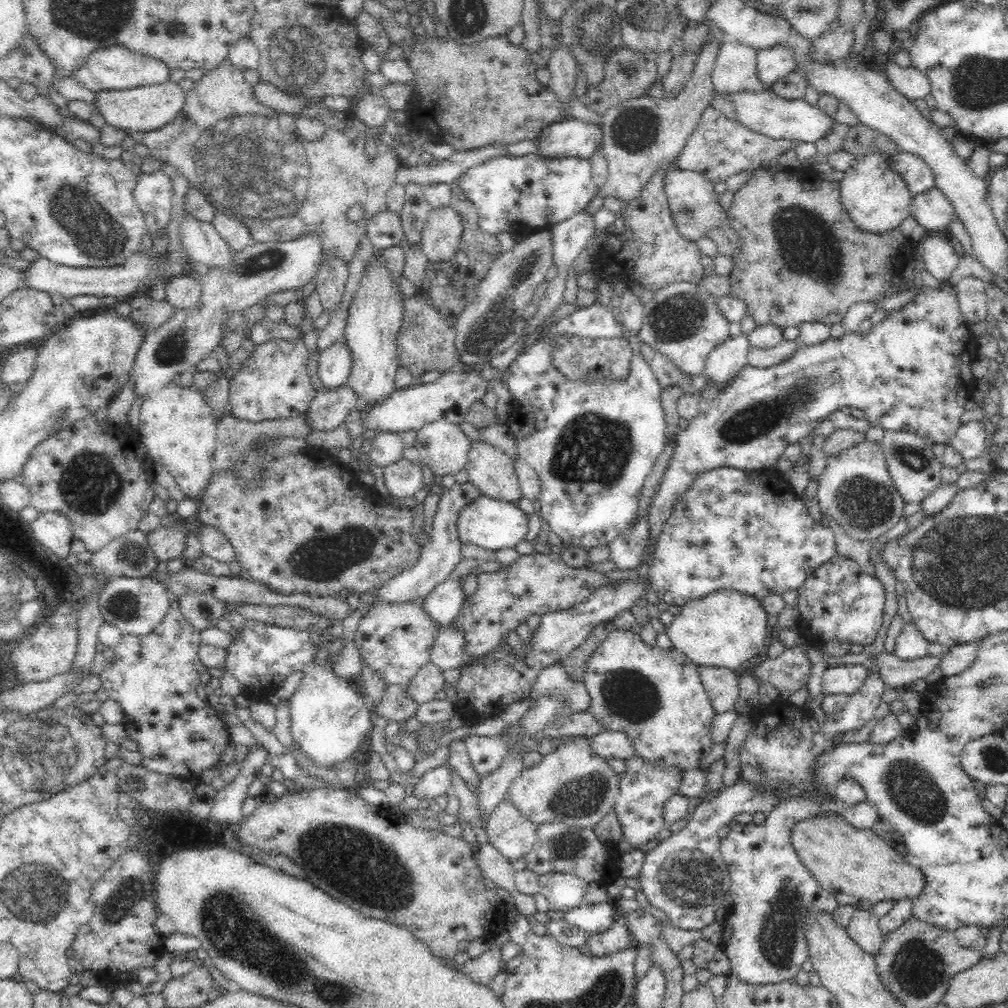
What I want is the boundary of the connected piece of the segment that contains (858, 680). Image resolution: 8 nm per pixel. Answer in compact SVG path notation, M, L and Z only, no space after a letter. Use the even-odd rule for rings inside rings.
M861 665L838 666L827 668L822 675L823 694L854 694L868 676L867 667Z

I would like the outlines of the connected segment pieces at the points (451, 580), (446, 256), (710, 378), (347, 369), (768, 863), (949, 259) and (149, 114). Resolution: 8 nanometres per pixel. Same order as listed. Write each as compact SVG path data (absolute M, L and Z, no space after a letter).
M474 558L462 559L456 568L449 574L449 577L438 584L426 598L420 602L424 613L434 621L434 624L441 628L450 625L462 608L464 597L462 593L462 580L476 569Z
M452 207L431 209L419 245L430 264L449 261L456 254L462 232L460 215Z
M741 333L736 338L730 336L725 342L716 346L706 361L706 375L701 382L712 383L718 387L732 381L740 370L748 365L748 350L750 350L748 336Z
M340 339L330 348L320 351L318 377L326 389L346 385L352 369L352 358L344 340Z
M835 794L797 795L778 803L766 817L764 826L750 824L731 825L730 831L721 838L719 850L724 863L729 869L731 886L729 894L731 904L722 920L722 938L720 948L725 952L730 962L730 975L736 975L742 983L759 985L760 983L777 983L784 980L794 980L802 969L802 964L809 957L808 939L806 939L806 920L816 911L833 913L839 906L838 901L820 886L811 873L800 861L795 849L791 846L791 829L802 820L838 812L838 802Z
M943 232L932 238L922 238L918 248L923 250L926 271L940 282L948 282L959 263L959 256L950 245L950 239Z
M173 81L126 90L102 88L98 92L92 91L92 94L93 106L104 118L105 124L129 134L156 130L166 126L180 113L180 110L183 110L183 106L186 104L184 91L180 89L178 83Z

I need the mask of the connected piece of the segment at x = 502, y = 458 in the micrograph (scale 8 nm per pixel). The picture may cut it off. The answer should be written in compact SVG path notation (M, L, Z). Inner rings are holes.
M484 441L472 442L465 464L467 480L474 483L481 495L518 503L523 494L512 460L502 450Z

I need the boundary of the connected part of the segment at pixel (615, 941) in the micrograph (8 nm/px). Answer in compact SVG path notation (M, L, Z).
M615 900L611 902L613 903L612 911L614 911L611 928L602 933L589 934L587 939L586 944L590 947L593 956L602 957L613 954L618 950L624 950L628 944L634 943L626 925L625 914L620 911Z

